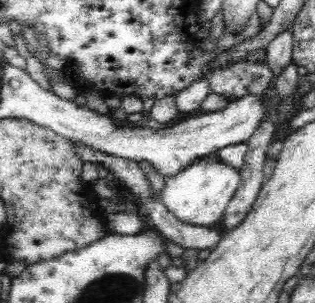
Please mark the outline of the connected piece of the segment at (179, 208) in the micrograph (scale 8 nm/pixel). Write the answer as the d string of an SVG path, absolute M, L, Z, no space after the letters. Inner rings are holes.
M203 159L165 179L160 201L172 216L188 225L219 226L224 209L240 184L240 171L220 161Z

